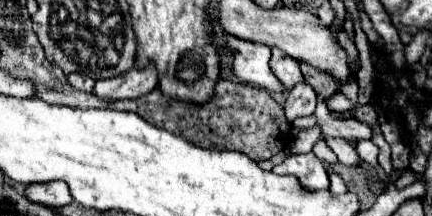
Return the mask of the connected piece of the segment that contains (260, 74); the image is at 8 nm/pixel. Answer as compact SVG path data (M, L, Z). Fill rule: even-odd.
M233 35L225 37L225 45L233 59L233 73L241 83L259 85L267 91L283 91L283 85L269 69L271 59L269 47L253 41L243 41Z

